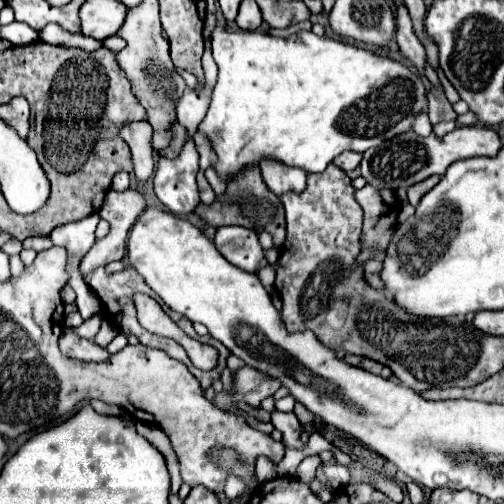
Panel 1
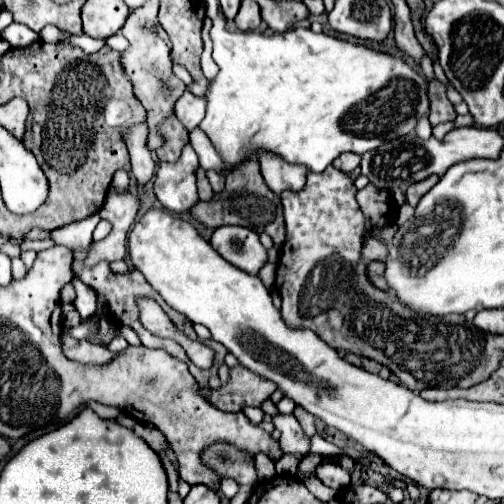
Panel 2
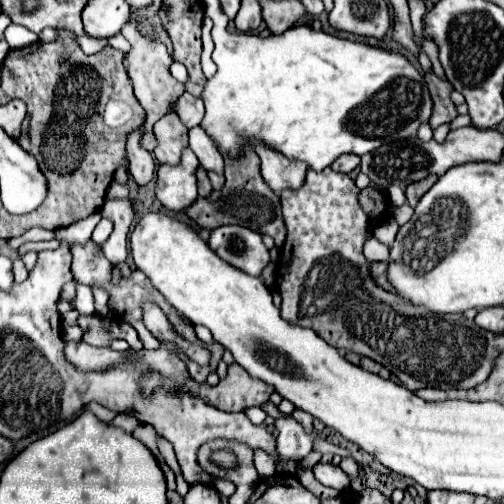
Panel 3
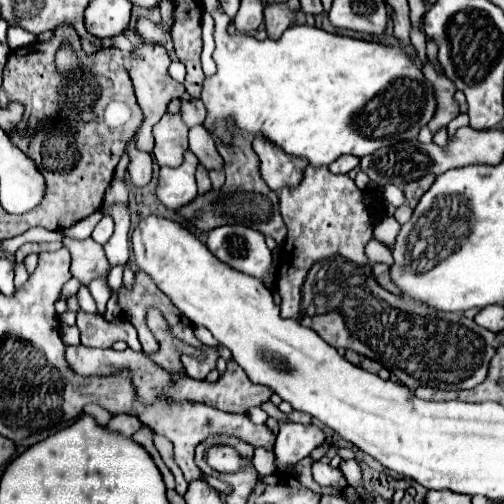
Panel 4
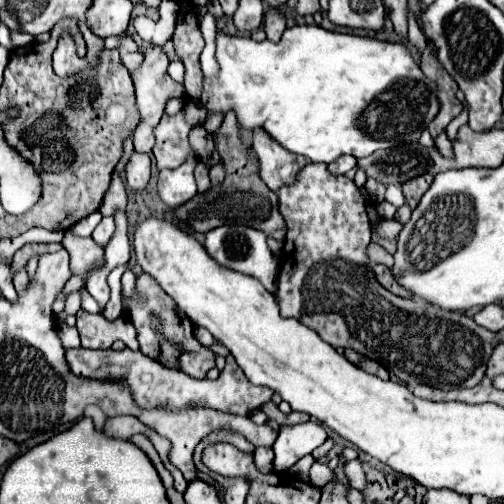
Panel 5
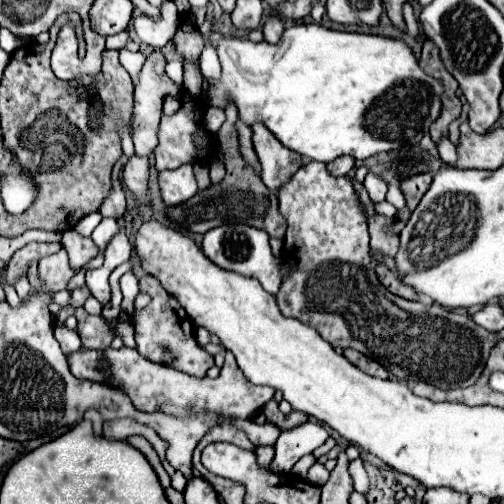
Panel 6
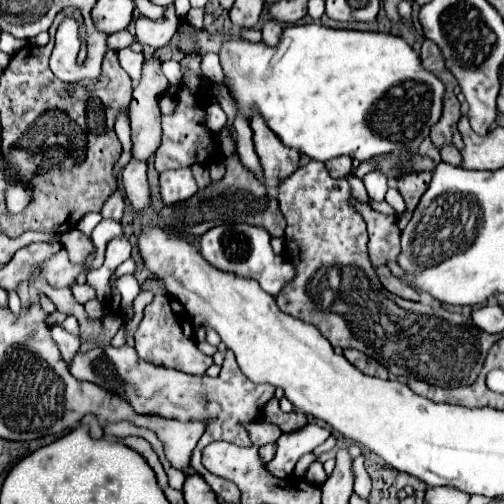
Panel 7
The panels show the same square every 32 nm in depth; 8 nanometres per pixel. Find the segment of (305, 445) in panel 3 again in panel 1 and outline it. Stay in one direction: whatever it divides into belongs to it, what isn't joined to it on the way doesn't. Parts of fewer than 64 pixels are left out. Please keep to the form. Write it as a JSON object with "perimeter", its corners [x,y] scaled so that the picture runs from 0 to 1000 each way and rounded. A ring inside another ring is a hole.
{"perimeter":[[[544,813],[540,817],[540,829],[536,837],[544,841],[548,853],[556,853],[563,861],[563,881],[567,885],[579,885],[579,889],[599,889],[603,881],[595,877],[595,837],[587,829],[583,817],[556,817],[556,813]]]}

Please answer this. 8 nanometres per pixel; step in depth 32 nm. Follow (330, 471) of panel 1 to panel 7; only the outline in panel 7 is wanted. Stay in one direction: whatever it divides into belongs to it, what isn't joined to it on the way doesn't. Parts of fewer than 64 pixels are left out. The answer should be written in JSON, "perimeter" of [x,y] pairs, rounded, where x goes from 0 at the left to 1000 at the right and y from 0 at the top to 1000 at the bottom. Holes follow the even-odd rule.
{"perimeter":[[[627,913],[627,917],[619,917],[615,921],[615,929],[611,929],[611,937],[607,937],[607,952],[615,956],[615,960],[627,960],[627,964],[639,964],[643,956],[647,956],[647,937],[643,937],[643,925],[639,925],[639,917],[635,913]]]}

